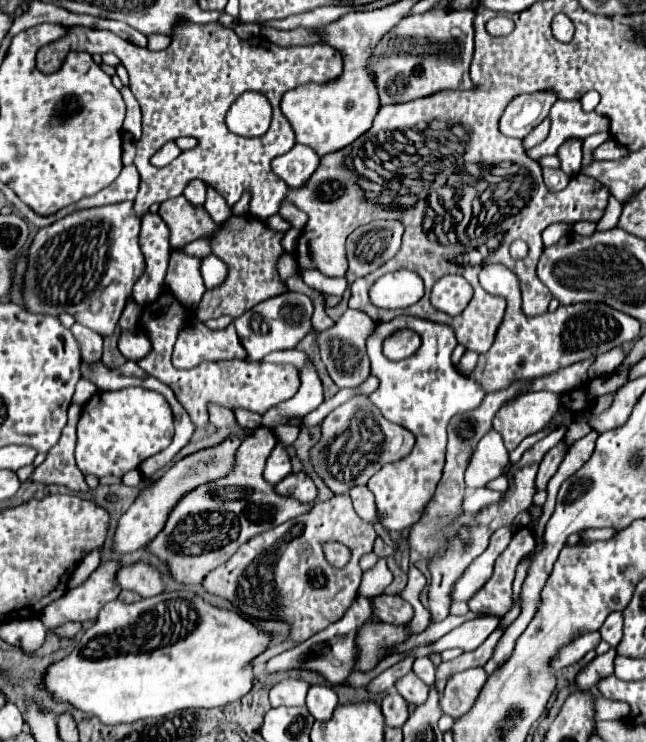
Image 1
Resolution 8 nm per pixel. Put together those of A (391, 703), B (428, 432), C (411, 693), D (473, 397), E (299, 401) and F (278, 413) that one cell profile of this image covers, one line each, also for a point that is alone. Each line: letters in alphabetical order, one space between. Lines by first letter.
A
B D
C
E F

